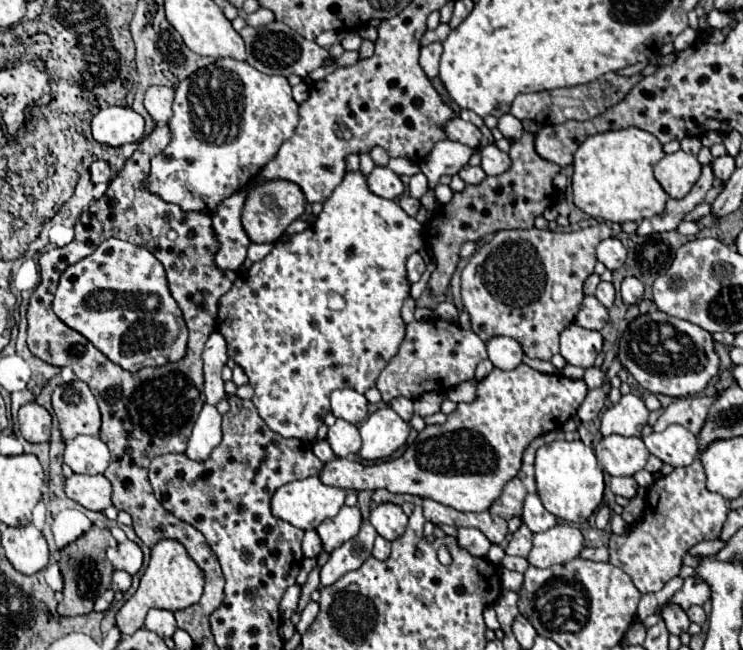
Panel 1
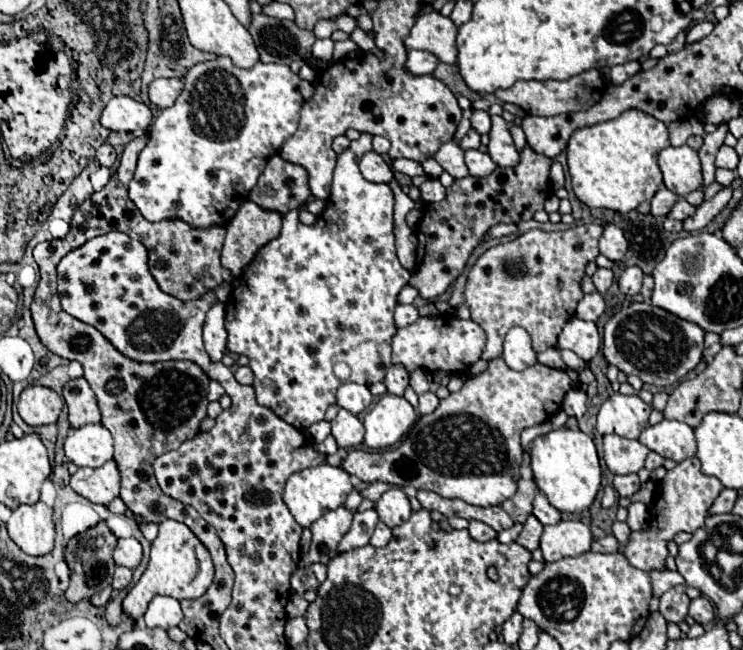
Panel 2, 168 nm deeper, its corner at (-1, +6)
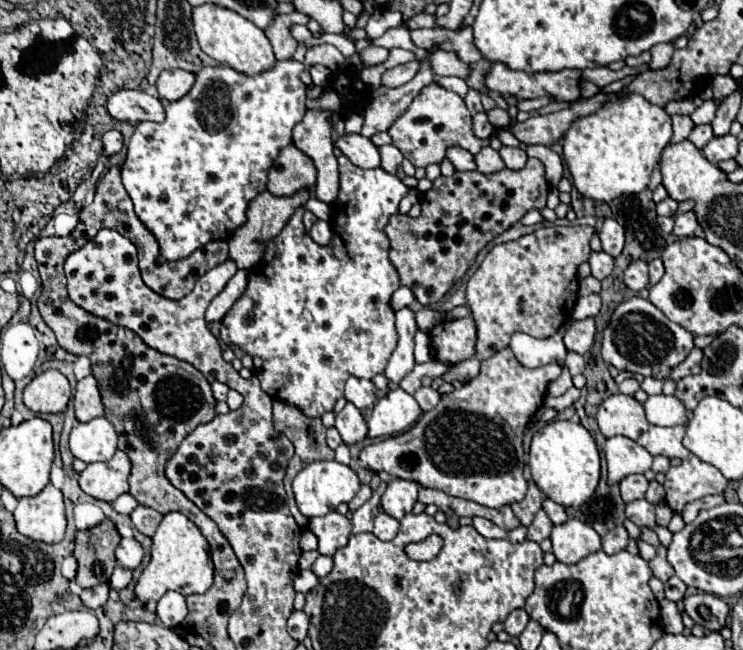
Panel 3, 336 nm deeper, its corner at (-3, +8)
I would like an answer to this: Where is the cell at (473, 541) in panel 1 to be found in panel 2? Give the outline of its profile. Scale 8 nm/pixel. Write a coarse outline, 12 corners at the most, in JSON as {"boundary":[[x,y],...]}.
{"boundary":[[470,521],[468,531],[482,543],[496,537],[496,531],[482,521]]}

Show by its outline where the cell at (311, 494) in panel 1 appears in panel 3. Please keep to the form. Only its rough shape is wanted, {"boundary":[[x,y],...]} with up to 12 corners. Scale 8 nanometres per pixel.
{"boundary":[[314,461],[292,489],[300,513],[312,519],[358,493],[348,465]]}

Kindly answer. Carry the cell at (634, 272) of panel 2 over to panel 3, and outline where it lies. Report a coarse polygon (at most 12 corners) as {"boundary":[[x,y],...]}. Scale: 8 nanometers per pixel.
{"boundary":[[634,261],[624,271],[624,283],[632,291],[648,287],[648,267]]}

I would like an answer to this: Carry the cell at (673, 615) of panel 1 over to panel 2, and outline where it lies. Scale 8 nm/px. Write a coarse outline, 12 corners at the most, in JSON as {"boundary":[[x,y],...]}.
{"boundary":[[686,585],[660,597],[666,621],[680,623],[688,615]]}

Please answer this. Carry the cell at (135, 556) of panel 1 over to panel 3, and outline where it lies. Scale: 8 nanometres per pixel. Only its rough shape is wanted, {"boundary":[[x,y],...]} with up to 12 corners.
{"boundary":[[122,539],[116,559],[128,569],[136,569],[144,557],[142,545]]}

